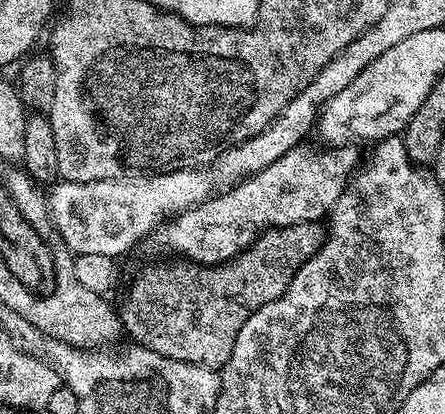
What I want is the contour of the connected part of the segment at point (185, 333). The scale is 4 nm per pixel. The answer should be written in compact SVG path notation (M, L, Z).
M316 222L275 226L259 235L242 254L235 255L231 261L222 262L219 266L202 266L188 260L163 260L165 262L159 266L147 266L138 272L137 279L130 284L129 295L125 298L125 311L120 311L124 333L130 334L133 337L130 339L136 345L151 352L159 352L159 356L220 371L227 360L231 360L231 348L235 348L235 336L239 336L239 328L247 324L256 310L283 296L297 269L320 248L322 241L323 230Z

